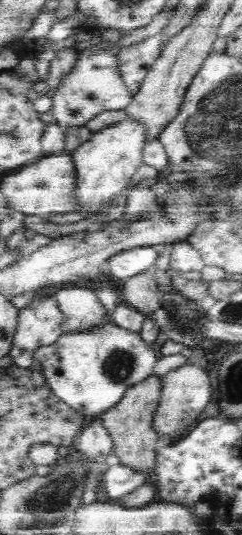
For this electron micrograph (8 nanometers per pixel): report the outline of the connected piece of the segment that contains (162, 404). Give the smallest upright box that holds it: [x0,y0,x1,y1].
[151,366,211,443]

